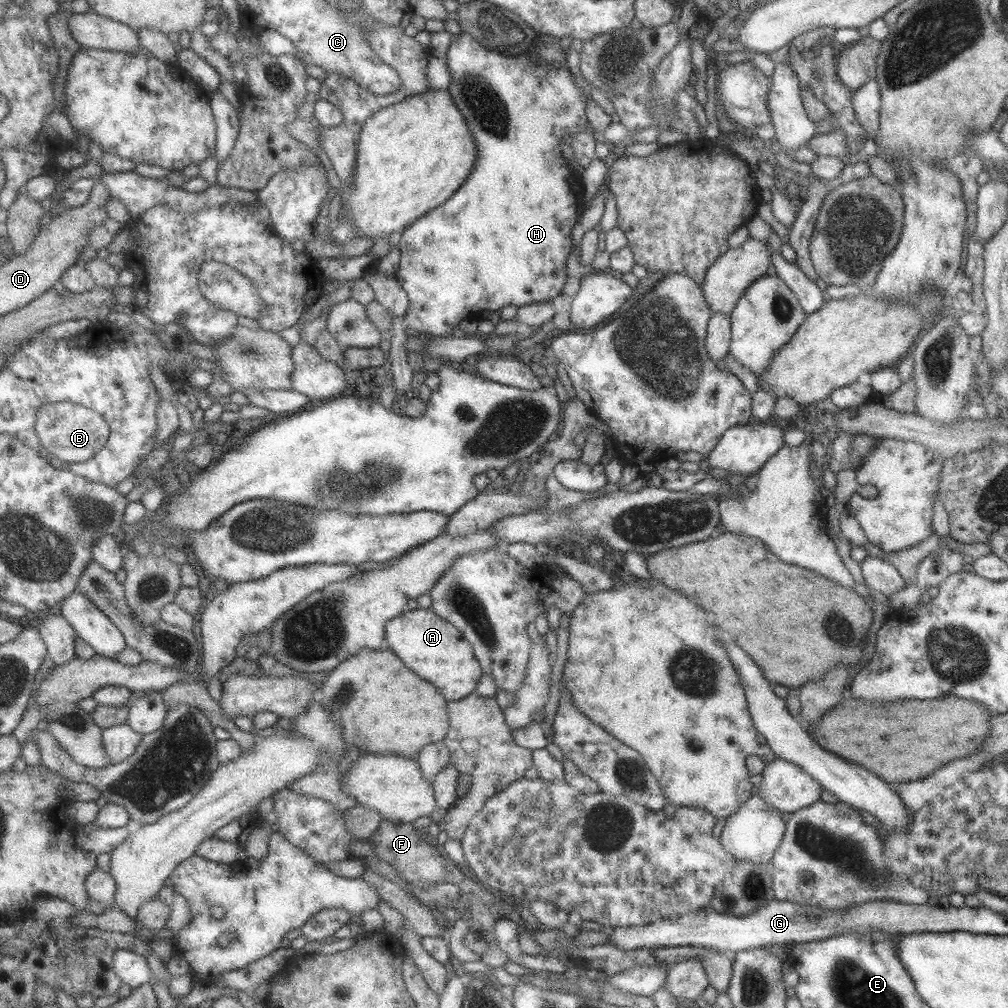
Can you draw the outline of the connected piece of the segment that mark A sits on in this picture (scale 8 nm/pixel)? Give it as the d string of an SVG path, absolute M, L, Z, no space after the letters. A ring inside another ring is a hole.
M418 607L412 611L405 610L401 615L386 624L388 648L398 654L405 665L422 676L424 680L435 684L448 702L464 700L475 693L479 682L483 679L483 668L474 652L474 645L467 640L465 633L442 616L437 615L431 608Z

